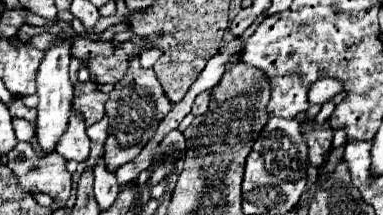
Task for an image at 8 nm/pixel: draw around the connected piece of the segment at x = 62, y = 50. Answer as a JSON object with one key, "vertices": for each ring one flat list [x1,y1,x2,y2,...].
{"vertices":[[58,39,54,45,50,45,44,51,44,59,38,67,38,75,36,75,36,83,38,83,38,119,36,119,36,137,38,143,42,147,44,153,54,151,54,145,58,143,60,135,66,129,68,117,70,117,70,105,72,105,72,85,68,81,68,63,70,63,70,41,68,39]]}

